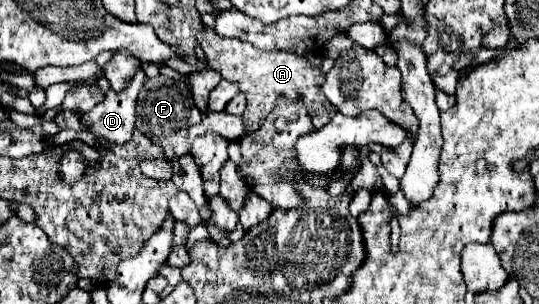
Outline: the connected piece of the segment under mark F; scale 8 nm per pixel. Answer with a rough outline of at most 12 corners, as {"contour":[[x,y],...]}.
{"contour":[[146,78],[136,128],[164,156],[190,152],[202,112],[186,78]]}

